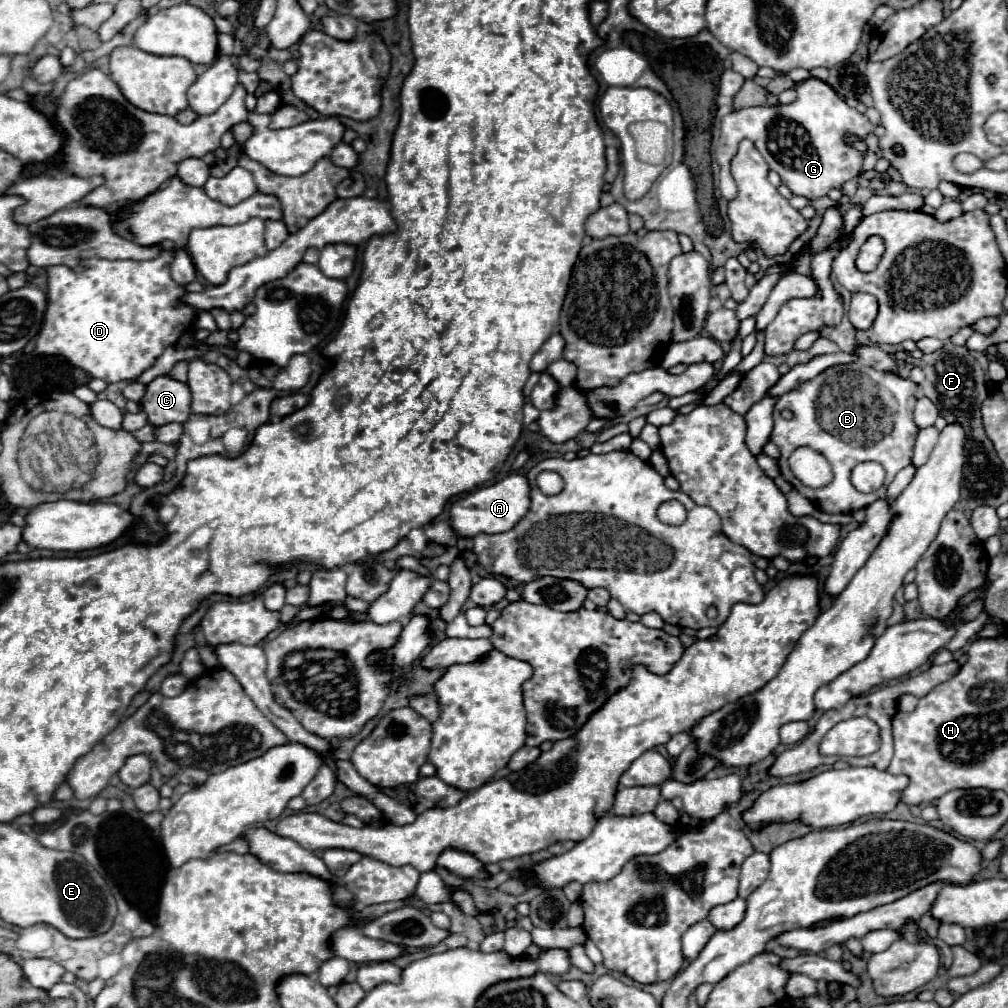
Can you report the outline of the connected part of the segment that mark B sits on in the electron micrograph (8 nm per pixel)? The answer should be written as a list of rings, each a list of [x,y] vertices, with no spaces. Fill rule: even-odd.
[[[842,364],[826,368],[814,380],[800,384],[796,390],[780,396],[774,406],[774,430],[770,434],[770,442],[774,442],[782,456],[778,460],[782,476],[816,508],[828,514],[842,514],[842,512],[856,512],[860,508],[868,508],[872,502],[886,496],[886,486],[894,480],[894,476],[906,468],[912,460],[912,450],[916,442],[916,424],[912,420],[912,410],[916,402],[916,384],[910,378],[902,378],[898,374],[884,374],[874,370],[872,366],[862,364]],[[782,410],[792,410],[794,418],[784,420],[780,416]],[[810,446],[826,456],[832,466],[834,480],[818,490],[804,486],[790,470],[788,458],[790,454],[800,448]],[[860,462],[878,462],[886,470],[884,486],[876,492],[856,492],[850,482],[852,468]]]

